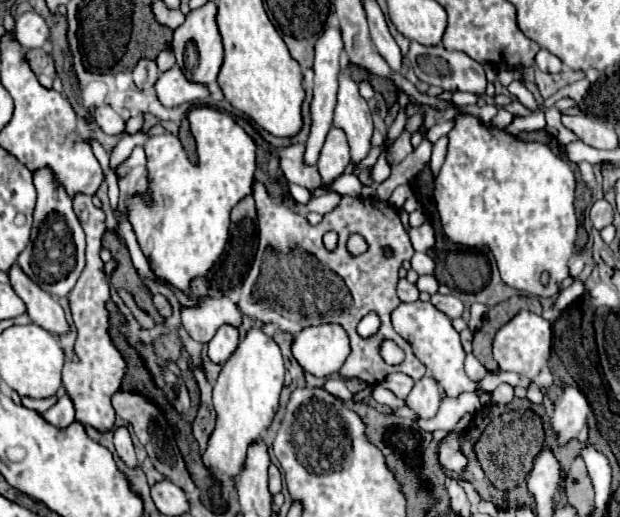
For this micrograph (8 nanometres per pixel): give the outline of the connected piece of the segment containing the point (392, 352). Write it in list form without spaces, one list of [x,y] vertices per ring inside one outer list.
[[[384,341],[384,345],[380,347],[380,353],[382,353],[384,361],[388,361],[388,363],[392,363],[392,365],[396,365],[396,363],[400,363],[400,361],[404,359],[402,349],[400,349],[394,341]]]

